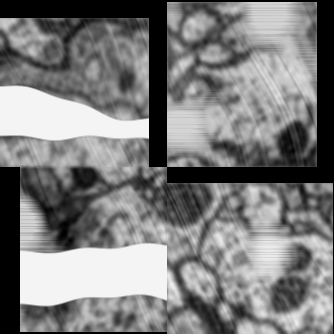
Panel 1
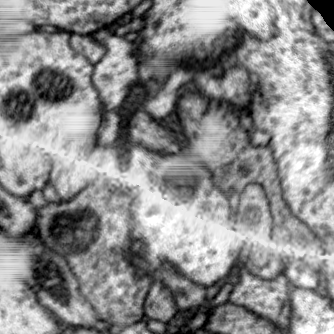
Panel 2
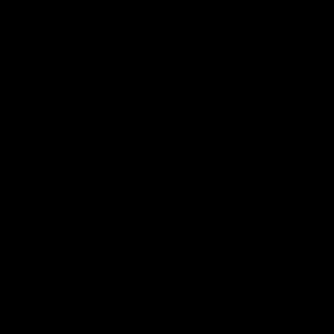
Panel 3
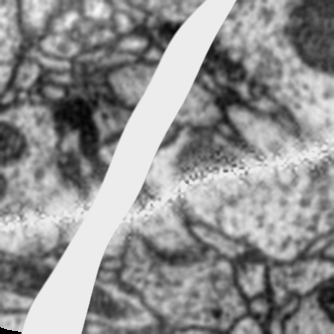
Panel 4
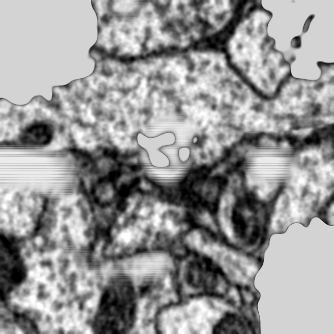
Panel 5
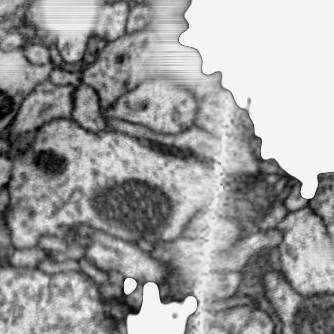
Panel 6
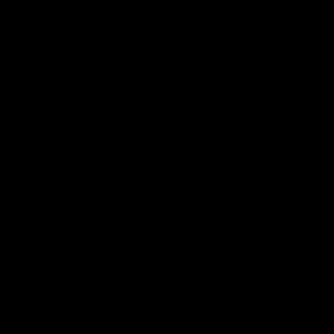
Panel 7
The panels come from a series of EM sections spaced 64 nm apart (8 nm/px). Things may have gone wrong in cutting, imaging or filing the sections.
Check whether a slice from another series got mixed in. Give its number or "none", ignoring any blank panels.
5

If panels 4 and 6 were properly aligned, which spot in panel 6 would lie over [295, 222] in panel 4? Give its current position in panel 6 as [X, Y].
[55, 160]

